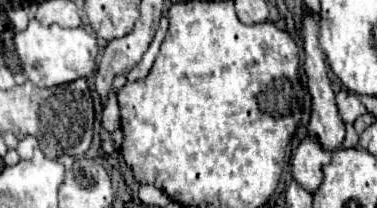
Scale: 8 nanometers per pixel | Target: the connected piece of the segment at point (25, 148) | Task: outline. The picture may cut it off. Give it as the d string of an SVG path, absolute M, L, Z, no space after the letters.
M25 136L19 140L19 146L17 146L17 152L23 160L27 160L29 156L33 156L33 148L37 146L37 140L33 136Z

